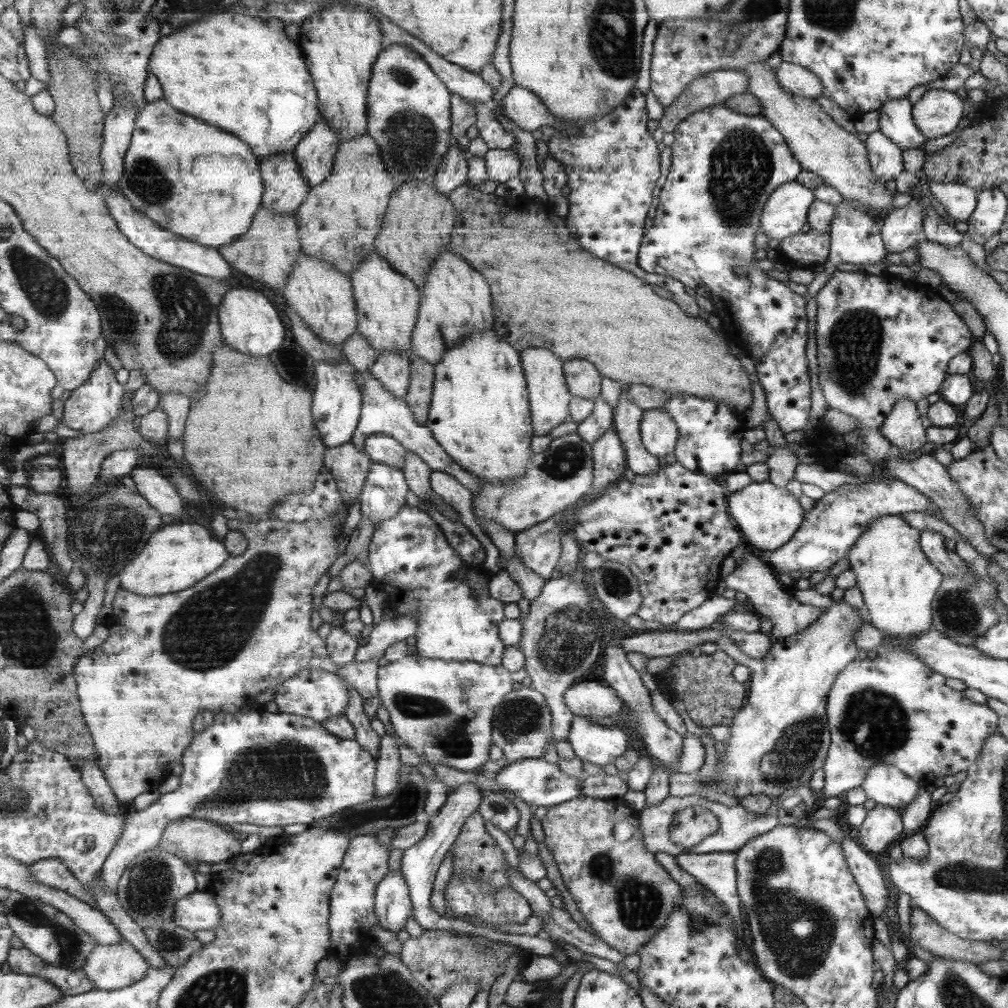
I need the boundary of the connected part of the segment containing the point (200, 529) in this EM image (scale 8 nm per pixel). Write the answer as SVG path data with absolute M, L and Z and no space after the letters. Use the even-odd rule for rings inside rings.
M192 521L174 522L151 536L149 546L124 566L117 581L120 587L141 596L165 596L195 586L221 568L230 556L224 541L213 536L205 526Z

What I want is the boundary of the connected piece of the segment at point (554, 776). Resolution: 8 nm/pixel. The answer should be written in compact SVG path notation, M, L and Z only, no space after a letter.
M543 758L520 759L496 772L497 788L515 795L529 806L543 806L549 808L560 805L565 801L572 801L581 794L581 783L571 779L559 770L557 764L548 764Z

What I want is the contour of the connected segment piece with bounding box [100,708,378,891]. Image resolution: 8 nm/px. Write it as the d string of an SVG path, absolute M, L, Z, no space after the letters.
M255 708L247 714L241 711L236 714L215 713L213 723L196 733L195 740L182 758L183 771L179 788L161 795L145 809L127 810L124 833L105 862L100 880L104 886L116 891L129 866L152 850L153 846L158 846L165 829L180 818L201 818L222 826L311 826L342 810L367 804L377 795L377 761L356 739L348 740L333 735L313 718L281 713L279 710L271 714L262 708Z

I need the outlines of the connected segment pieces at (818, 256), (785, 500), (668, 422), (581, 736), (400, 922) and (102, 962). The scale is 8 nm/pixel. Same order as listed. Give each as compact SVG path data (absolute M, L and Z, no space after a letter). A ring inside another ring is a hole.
M811 229L805 234L800 232L793 237L783 238L775 248L777 261L803 269L812 269L816 265L824 264L828 259L831 238L831 230L821 233Z
M751 481L745 488L730 493L728 509L745 537L745 545L758 551L774 551L791 540L792 534L800 528L803 514L795 496L791 496L785 487L775 486L769 481Z
M662 409L643 411L639 432L645 450L660 461L666 454L674 452L673 446L676 446L678 429L667 411Z
M574 715L567 741L574 756L599 767L613 763L627 750L627 736L619 728L603 728Z
M402 870L392 871L380 882L376 896L376 911L380 926L398 933L414 914L412 894Z
M129 941L97 945L89 955L84 971L95 989L122 989L143 980L150 962Z

